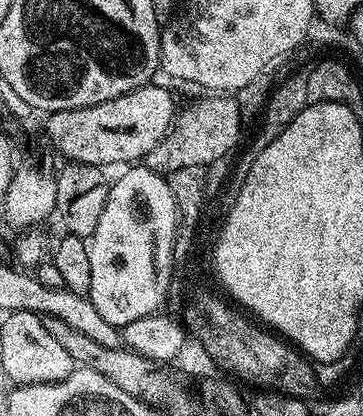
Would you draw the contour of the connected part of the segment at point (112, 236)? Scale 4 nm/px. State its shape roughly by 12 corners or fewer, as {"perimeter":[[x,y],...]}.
{"perimeter":[[132,165],[87,240],[87,297],[122,328],[172,283],[167,178]]}

